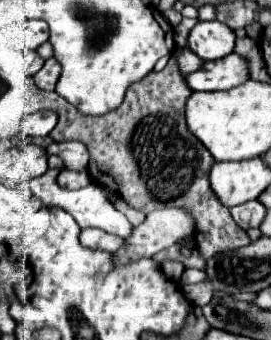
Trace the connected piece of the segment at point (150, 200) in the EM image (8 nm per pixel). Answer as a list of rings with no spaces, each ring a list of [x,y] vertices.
[[[178,49],[172,53],[162,71],[146,75],[142,83],[134,83],[134,87],[126,91],[126,97],[118,109],[100,117],[82,115],[74,105],[54,91],[44,93],[48,109],[58,113],[58,125],[52,129],[50,137],[54,141],[82,141],[90,153],[90,179],[100,187],[120,193],[128,205],[144,213],[150,213],[158,207],[192,209],[196,219],[194,237],[198,251],[204,259],[210,259],[218,253],[250,245],[252,241],[248,233],[238,227],[230,215],[230,209],[220,203],[210,187],[210,169],[214,165],[214,157],[186,125],[184,109],[192,89],[186,85],[186,79],[178,69],[176,53]]]

